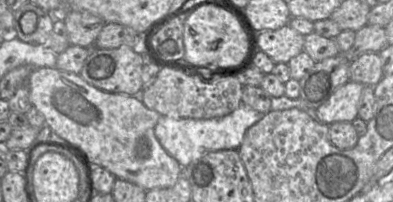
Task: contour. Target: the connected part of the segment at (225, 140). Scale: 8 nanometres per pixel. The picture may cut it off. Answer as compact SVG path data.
M241 104L230 114L212 119L170 118L161 116L154 132L162 147L182 167L187 167L193 161L213 151L236 149L243 142L246 131L263 118L265 114Z

